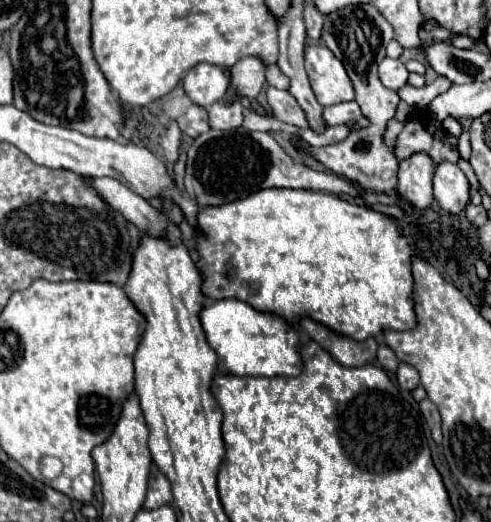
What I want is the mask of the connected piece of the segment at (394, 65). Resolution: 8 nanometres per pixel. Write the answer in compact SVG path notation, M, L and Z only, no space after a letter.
M386 57L382 63L378 65L378 75L380 81L392 89L392 91L398 91L400 87L406 85L408 81L408 71L404 67L404 63L400 59L390 59Z

